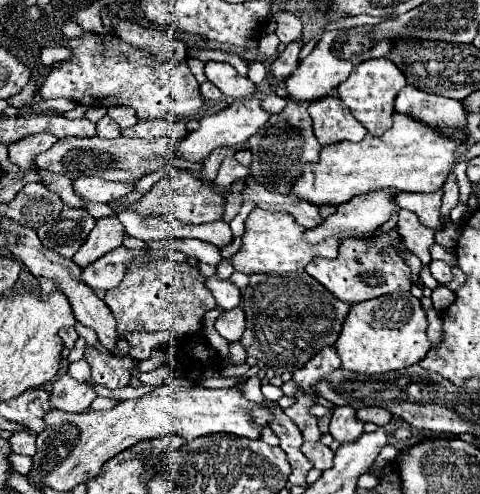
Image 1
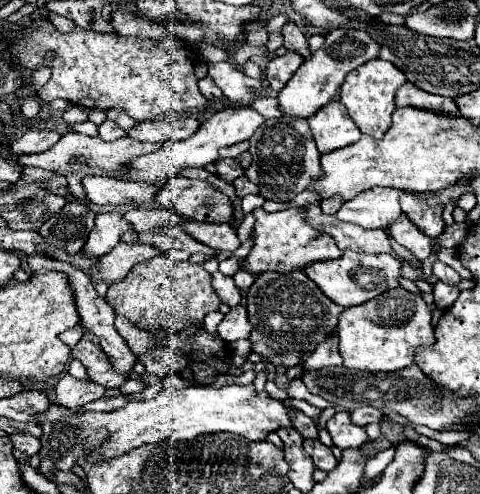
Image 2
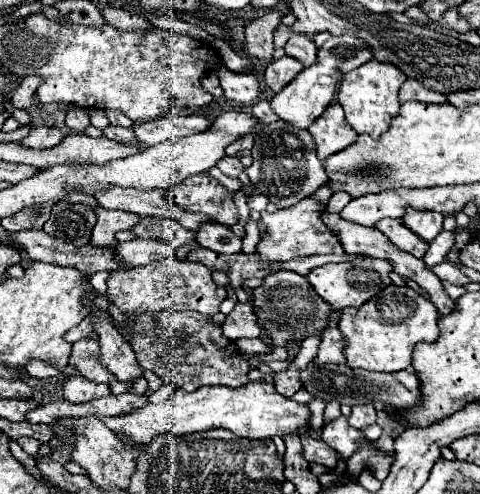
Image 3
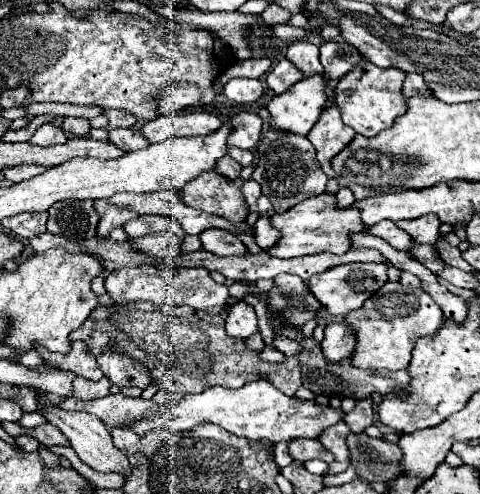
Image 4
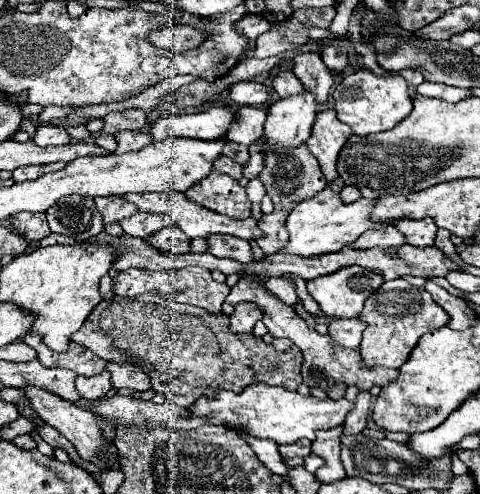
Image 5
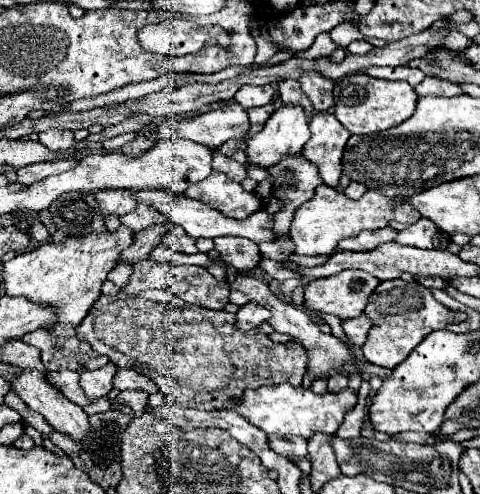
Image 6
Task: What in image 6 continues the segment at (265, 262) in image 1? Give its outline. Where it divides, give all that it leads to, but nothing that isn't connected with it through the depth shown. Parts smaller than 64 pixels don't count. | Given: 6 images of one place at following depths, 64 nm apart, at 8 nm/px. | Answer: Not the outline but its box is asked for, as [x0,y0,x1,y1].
[290,184,420,256]

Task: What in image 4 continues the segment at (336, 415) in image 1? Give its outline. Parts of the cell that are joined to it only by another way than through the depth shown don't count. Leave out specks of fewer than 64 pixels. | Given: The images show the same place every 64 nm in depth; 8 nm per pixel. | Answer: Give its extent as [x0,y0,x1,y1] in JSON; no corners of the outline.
[318,420,352,474]

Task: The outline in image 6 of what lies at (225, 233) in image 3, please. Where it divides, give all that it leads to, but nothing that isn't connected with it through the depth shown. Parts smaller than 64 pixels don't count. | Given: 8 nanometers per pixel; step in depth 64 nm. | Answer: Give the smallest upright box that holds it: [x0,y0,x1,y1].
[214,236,260,270]

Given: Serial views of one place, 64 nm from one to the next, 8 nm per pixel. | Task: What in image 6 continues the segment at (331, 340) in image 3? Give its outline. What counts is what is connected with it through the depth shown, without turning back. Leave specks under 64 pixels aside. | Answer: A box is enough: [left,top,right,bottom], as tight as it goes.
[342,314,372,348]

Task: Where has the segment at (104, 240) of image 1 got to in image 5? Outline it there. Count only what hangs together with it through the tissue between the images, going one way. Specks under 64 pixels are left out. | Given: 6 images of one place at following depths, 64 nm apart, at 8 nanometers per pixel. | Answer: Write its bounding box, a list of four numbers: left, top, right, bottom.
[94,196,138,226]

